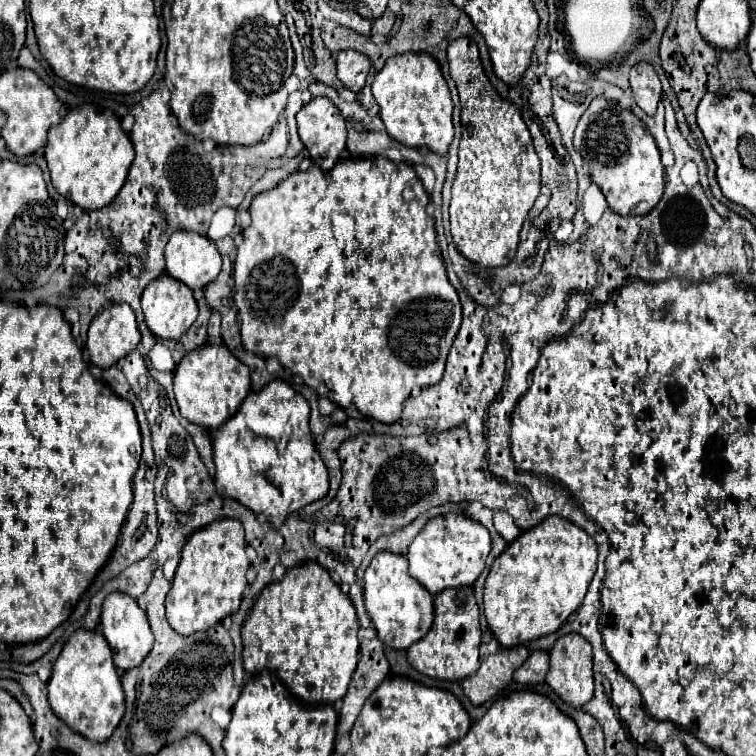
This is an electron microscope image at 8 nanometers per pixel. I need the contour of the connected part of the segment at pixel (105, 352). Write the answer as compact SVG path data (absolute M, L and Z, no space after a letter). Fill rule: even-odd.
M111 304L103 308L91 322L87 332L87 348L91 362L109 368L137 348L141 340L135 314L129 304Z

